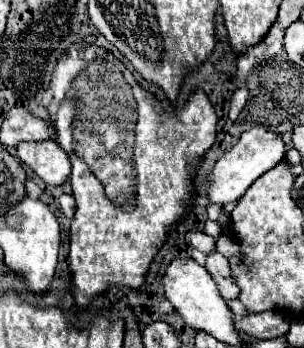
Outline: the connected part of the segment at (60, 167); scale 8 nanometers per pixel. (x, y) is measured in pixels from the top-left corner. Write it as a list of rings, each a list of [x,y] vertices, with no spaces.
[[[52,138],[48,142],[20,142],[16,154],[50,186],[58,186],[70,176],[70,160]]]

